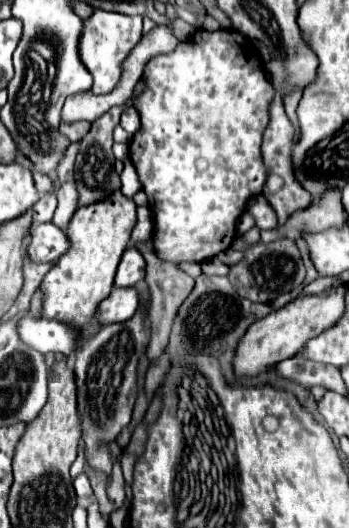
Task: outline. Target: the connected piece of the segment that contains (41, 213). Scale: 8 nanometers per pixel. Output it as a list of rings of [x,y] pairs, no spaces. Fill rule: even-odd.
[[[55,194],[41,196],[41,200],[33,206],[33,222],[51,222],[55,208],[57,208]]]

